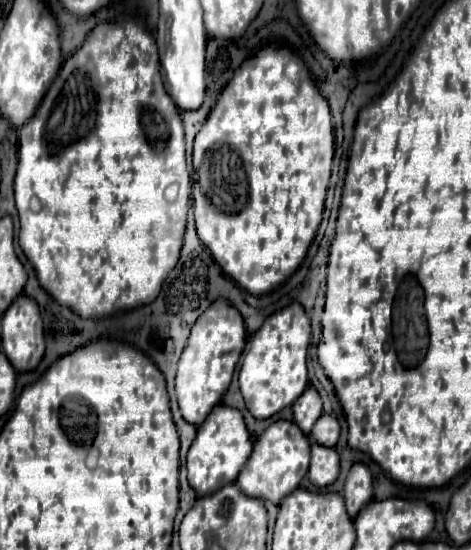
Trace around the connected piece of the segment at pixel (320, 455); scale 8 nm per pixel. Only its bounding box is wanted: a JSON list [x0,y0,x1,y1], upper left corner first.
[308,444,340,488]

